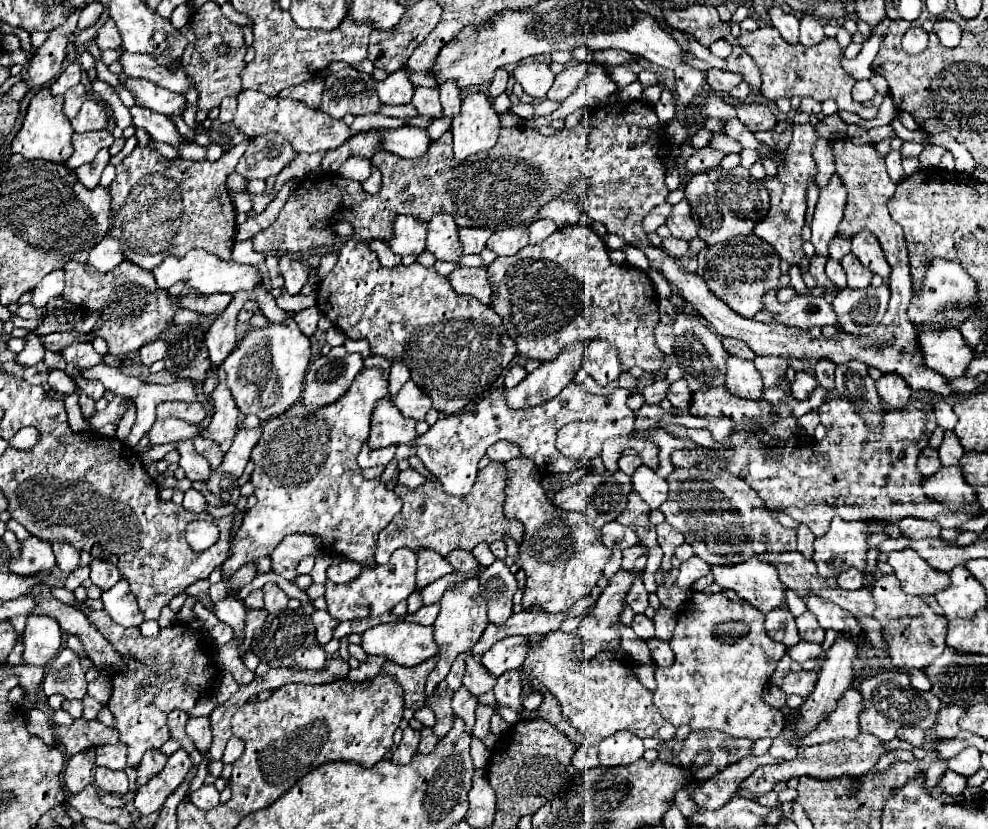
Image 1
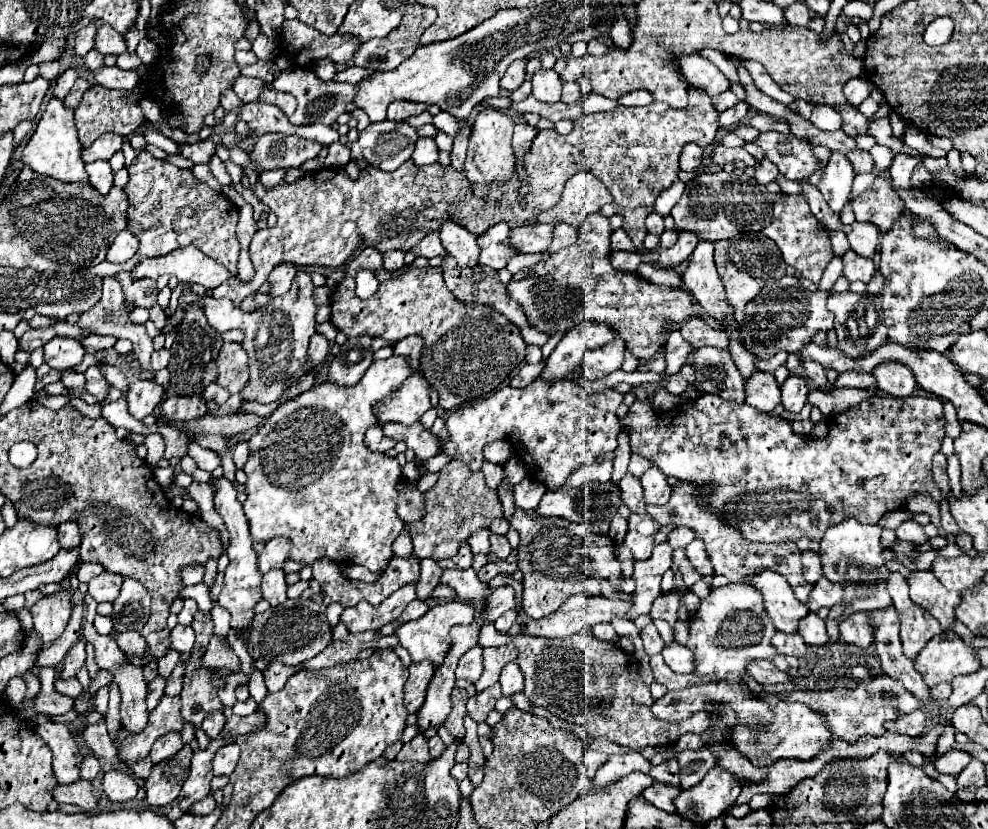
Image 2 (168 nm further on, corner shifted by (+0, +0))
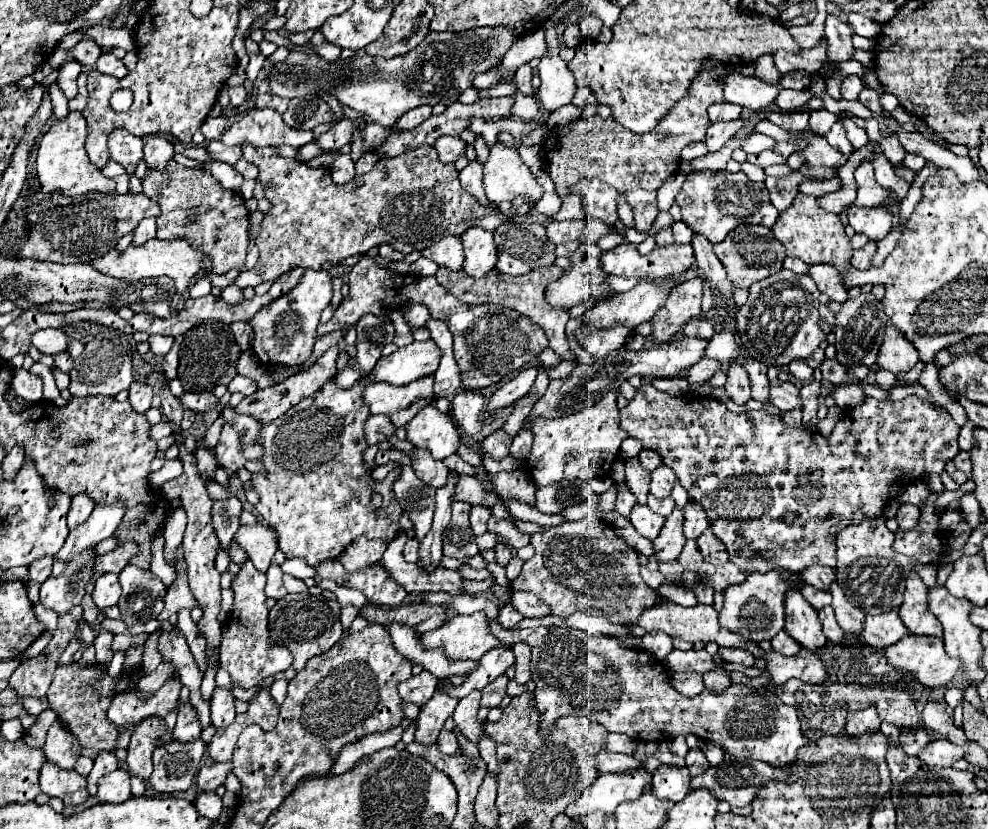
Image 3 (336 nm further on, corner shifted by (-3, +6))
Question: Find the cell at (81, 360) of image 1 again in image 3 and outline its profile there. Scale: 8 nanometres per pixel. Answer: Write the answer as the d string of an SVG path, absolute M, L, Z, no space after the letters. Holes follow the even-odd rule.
M45 328L41 332L35 332L31 344L41 352L41 354L57 354L65 352L69 346L69 336L65 330L59 328Z

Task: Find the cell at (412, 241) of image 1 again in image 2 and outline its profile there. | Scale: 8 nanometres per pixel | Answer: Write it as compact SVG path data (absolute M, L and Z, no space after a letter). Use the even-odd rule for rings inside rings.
M432 232L432 234L428 234L428 236L426 236L422 242L418 242L418 244L412 248L412 252L414 252L416 256L424 256L424 258L446 256L446 248L442 246L438 232Z

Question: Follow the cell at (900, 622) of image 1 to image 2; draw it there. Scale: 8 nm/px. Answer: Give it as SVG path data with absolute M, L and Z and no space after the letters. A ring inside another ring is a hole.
M894 572L886 580L886 588L900 618L900 640L904 646L904 654L908 658L916 658L916 654L926 646L926 642L930 642L930 638L942 634L942 628L932 614L926 614L926 610L910 602L908 582L902 574Z

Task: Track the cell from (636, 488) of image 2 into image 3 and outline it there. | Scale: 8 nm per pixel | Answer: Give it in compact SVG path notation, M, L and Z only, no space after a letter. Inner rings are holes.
M629 458L625 462L625 484L635 494L635 498L637 498L639 504L647 502L647 494L649 494L649 472L645 472L639 466L637 458Z

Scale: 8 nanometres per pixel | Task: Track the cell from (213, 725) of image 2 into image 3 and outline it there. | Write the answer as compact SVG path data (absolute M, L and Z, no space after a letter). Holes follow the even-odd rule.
M215 688L211 698L211 724L215 728L225 728L235 718L235 706L233 706L233 694L225 688Z

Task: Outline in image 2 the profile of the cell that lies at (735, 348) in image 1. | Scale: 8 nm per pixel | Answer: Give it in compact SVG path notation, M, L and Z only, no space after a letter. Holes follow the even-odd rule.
M692 318L680 326L682 336L692 344L692 346L716 346L728 350L728 336L722 330L712 328L708 322L700 318Z

